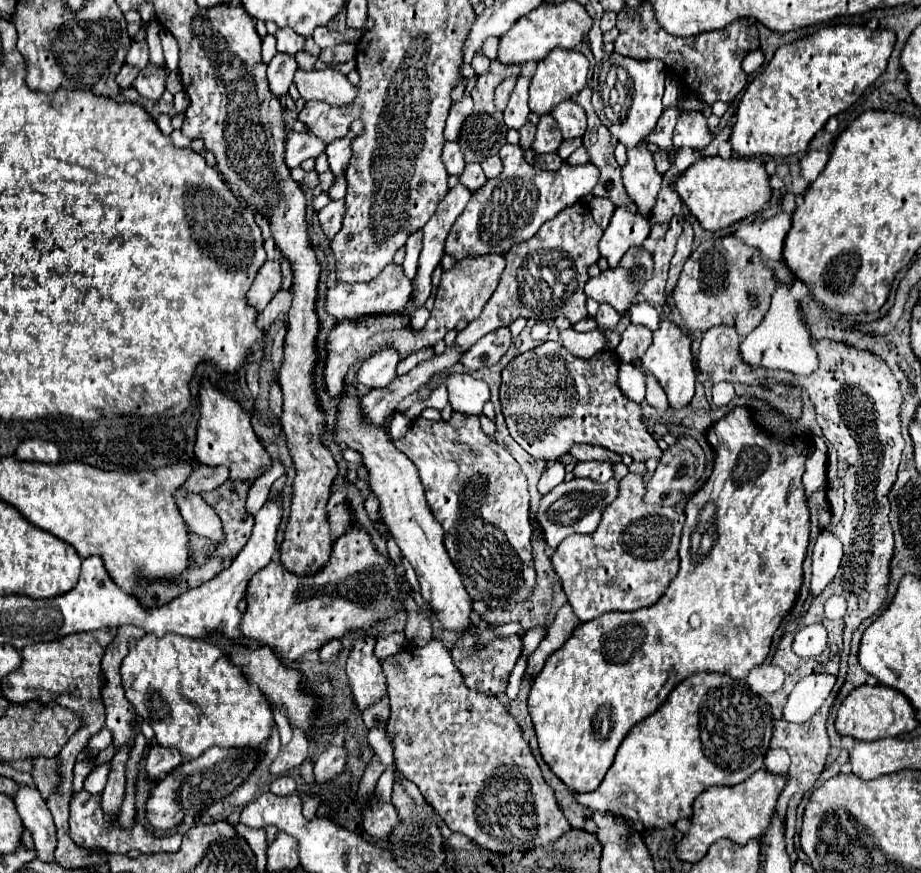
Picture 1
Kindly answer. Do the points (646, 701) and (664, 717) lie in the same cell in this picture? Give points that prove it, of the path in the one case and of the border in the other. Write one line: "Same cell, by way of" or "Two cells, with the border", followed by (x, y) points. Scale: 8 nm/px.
Two cells, with the border (633, 726), (654, 714), (663, 705), (663, 702), (667, 701), (671, 690), (674, 689)

